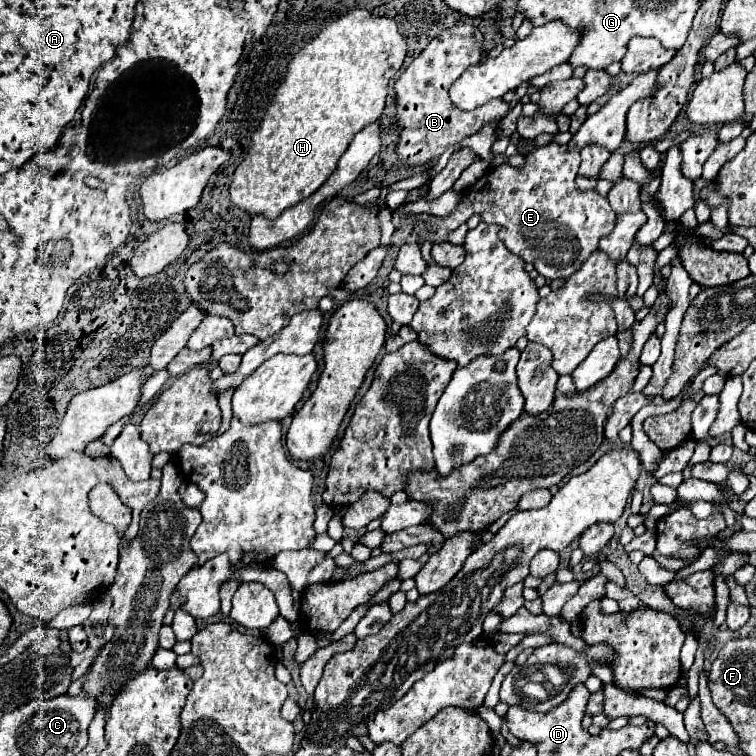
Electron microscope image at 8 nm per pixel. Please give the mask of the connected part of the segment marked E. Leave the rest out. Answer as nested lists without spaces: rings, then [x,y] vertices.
[[[550,143],[530,155],[524,157],[524,165],[522,167],[512,167],[510,163],[498,165],[498,167],[490,167],[486,169],[486,173],[468,189],[462,191],[462,199],[456,205],[456,209],[448,215],[448,217],[434,217],[434,215],[408,215],[408,219],[412,223],[422,221],[426,225],[426,231],[422,233],[420,243],[430,241],[430,243],[442,243],[448,239],[448,235],[458,229],[462,223],[466,223],[474,213],[482,215],[484,223],[496,223],[500,227],[500,239],[504,241],[504,245],[518,255],[520,259],[524,259],[526,263],[532,263],[534,269],[546,277],[546,279],[566,279],[572,273],[576,273],[582,267],[582,261],[586,261],[586,257],[590,257],[592,251],[598,249],[598,241],[600,237],[604,237],[606,233],[610,233],[610,229],[614,229],[614,211],[608,203],[606,197],[598,195],[596,189],[590,191],[578,191],[574,179],[578,175],[578,165],[580,165],[580,153],[576,149],[568,149],[566,145],[558,145],[558,143]]]

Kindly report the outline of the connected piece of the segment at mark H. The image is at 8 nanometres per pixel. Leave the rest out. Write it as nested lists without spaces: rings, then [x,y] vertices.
[[[354,9],[322,29],[322,33],[304,45],[288,63],[286,75],[280,81],[264,119],[250,137],[252,147],[248,155],[234,169],[230,183],[232,203],[246,213],[274,219],[290,205],[310,197],[334,173],[338,159],[348,149],[352,137],[382,115],[388,83],[402,67],[404,57],[406,41],[392,17],[376,17],[366,9]]]

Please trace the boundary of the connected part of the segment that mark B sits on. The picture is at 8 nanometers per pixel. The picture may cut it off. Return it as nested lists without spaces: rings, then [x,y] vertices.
[[[458,23],[452,29],[442,31],[430,45],[404,69],[400,79],[396,81],[396,99],[398,113],[396,123],[400,131],[400,143],[396,145],[396,153],[408,165],[424,165],[434,163],[448,147],[460,143],[464,137],[478,133],[486,123],[492,123],[498,117],[508,113],[508,103],[502,99],[490,101],[474,111],[460,111],[452,105],[448,97],[450,85],[474,63],[480,61],[482,55],[482,33],[466,23]]]

